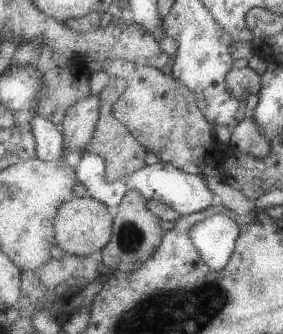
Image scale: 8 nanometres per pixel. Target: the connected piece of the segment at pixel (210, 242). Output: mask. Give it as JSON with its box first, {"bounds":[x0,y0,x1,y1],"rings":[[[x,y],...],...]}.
{"bounds":[189,213,239,271],"rings":[[[216,213],[198,222],[189,229],[192,243],[202,253],[202,259],[210,269],[220,271],[228,265],[234,255],[238,237],[239,222],[227,215]]]}

